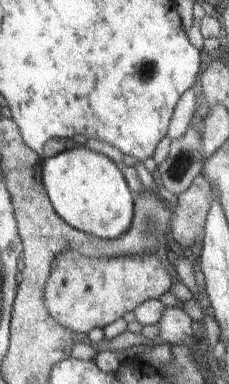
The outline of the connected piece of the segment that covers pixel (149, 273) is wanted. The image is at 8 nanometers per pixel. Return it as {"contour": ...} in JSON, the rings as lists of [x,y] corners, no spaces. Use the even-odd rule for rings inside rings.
{"contour":[[[68,251],[55,262],[51,282],[47,286],[47,304],[51,313],[66,328],[74,332],[88,334],[94,328],[105,329],[123,319],[126,314],[136,312],[142,304],[152,299],[161,299],[173,290],[174,280],[170,276],[168,263],[164,256],[116,257],[111,259],[93,259],[78,251]]]}

